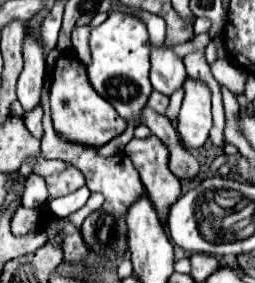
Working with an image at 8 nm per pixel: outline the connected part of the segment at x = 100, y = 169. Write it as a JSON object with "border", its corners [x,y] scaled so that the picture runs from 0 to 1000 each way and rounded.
{"border":[[[184,283],[180,318],[161,346],[169,385],[165,445],[173,459],[169,495],[161,495],[161,523],[176,537],[176,558],[231,558],[231,565],[263,565],[271,580],[286,580],[294,594],[310,594],[325,608],[325,622],[341,629],[341,664],[357,678],[388,678],[412,693],[412,714],[388,742],[373,742],[365,756],[349,756],[325,777],[318,799],[318,827],[333,862],[349,869],[349,883],[365,883],[373,898],[420,912],[420,919],[459,919],[482,912],[490,883],[498,883],[498,799],[482,784],[482,763],[498,749],[498,735],[569,678],[537,601],[514,580],[514,558],[498,544],[475,537],[451,551],[388,551],[373,523],[349,516],[318,516],[318,509],[231,495],[204,442],[200,392],[192,367],[200,286]]]}

